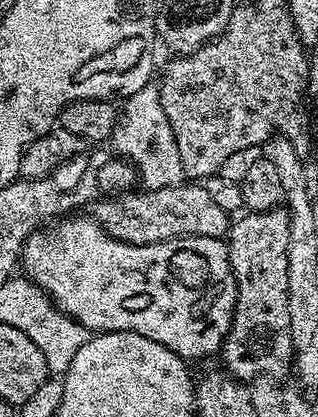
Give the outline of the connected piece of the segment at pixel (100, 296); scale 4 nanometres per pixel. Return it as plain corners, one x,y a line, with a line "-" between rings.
93,215
69,216
59,219
49,226
39,227
38,231
33,232
26,239
20,257
21,271
26,271
23,273
41,286
50,299
57,304
60,311
83,324
87,330
94,334
99,332
135,332
144,338
152,338
152,342
160,342
160,346
172,350
187,362
202,360
205,356
212,355
213,352
215,355
221,349
226,335
230,332
230,323
234,321
234,307
238,302
238,282
230,265
230,249
225,239
217,236
184,236
180,240
165,240
159,244
126,244
122,240
114,240
105,227
94,219

